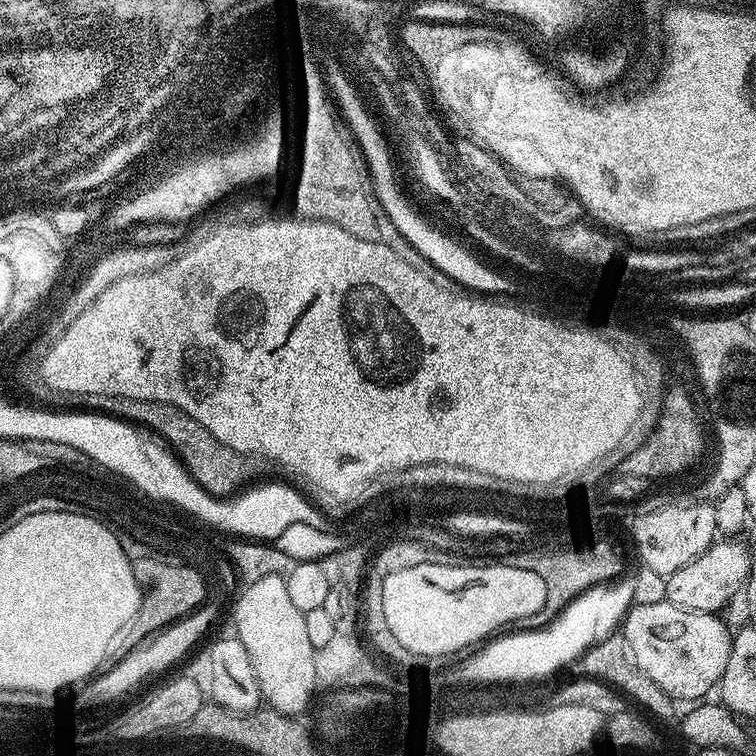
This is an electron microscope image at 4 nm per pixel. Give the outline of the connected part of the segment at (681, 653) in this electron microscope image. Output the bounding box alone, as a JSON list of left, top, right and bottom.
[622,604,734,702]

